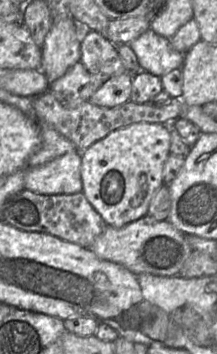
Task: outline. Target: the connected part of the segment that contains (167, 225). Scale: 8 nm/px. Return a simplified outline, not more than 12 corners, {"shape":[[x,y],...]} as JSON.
{"shape":[[169,221],[107,226],[90,249],[135,274],[175,276],[193,251]]}

